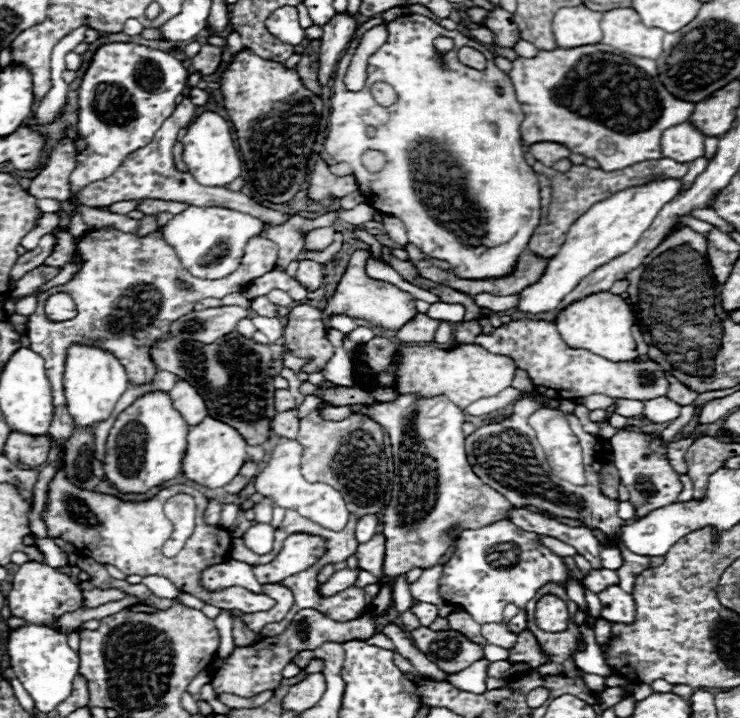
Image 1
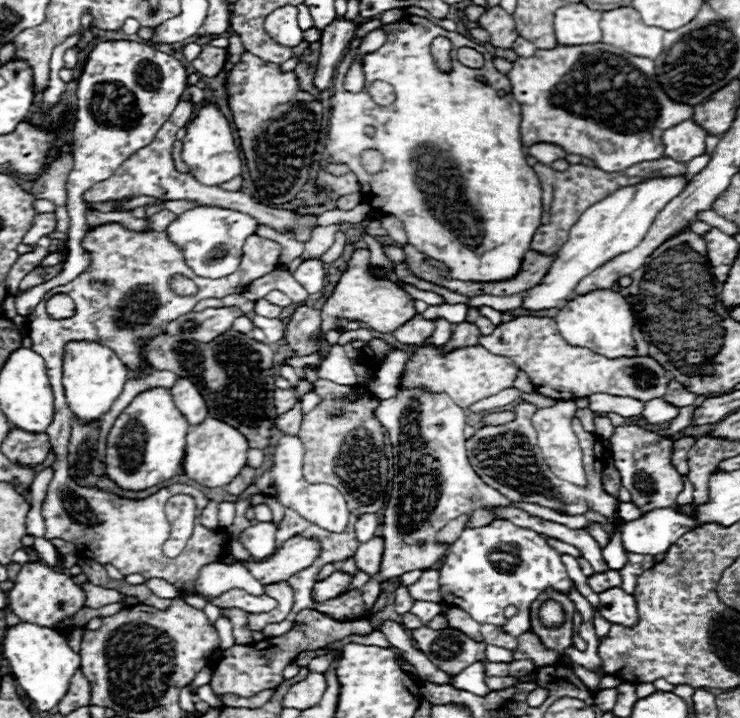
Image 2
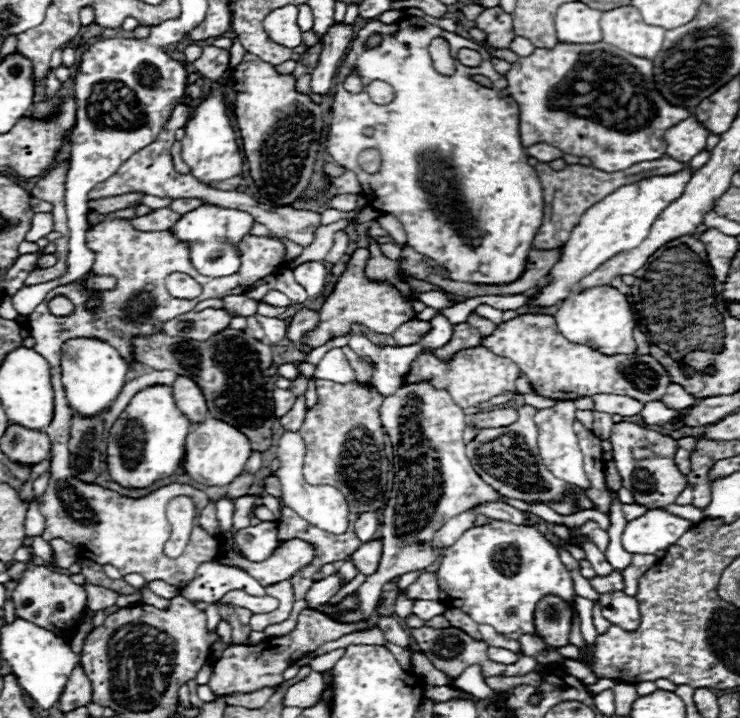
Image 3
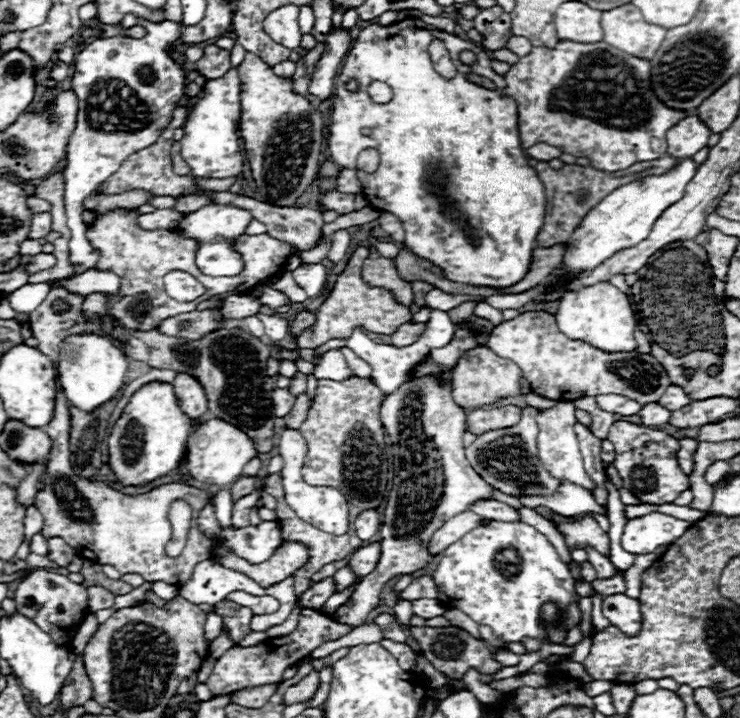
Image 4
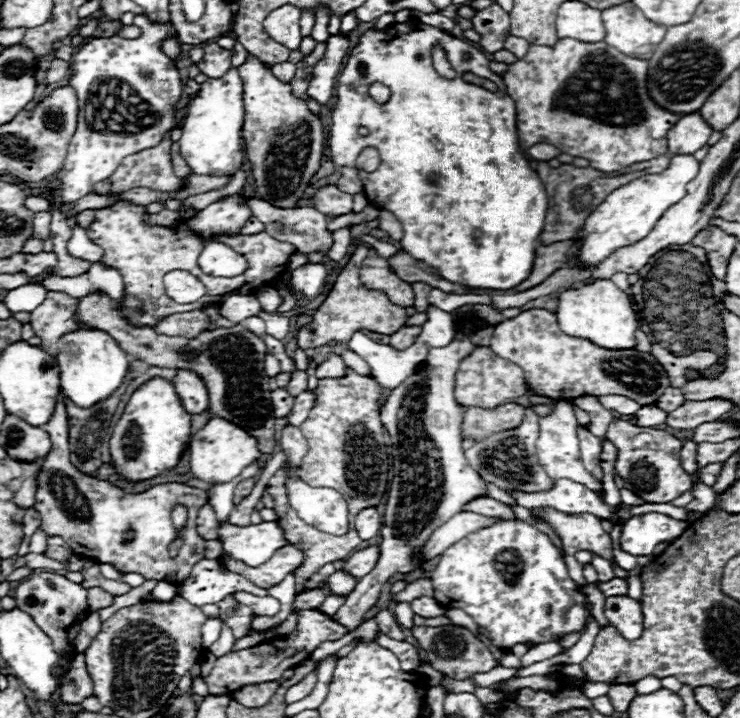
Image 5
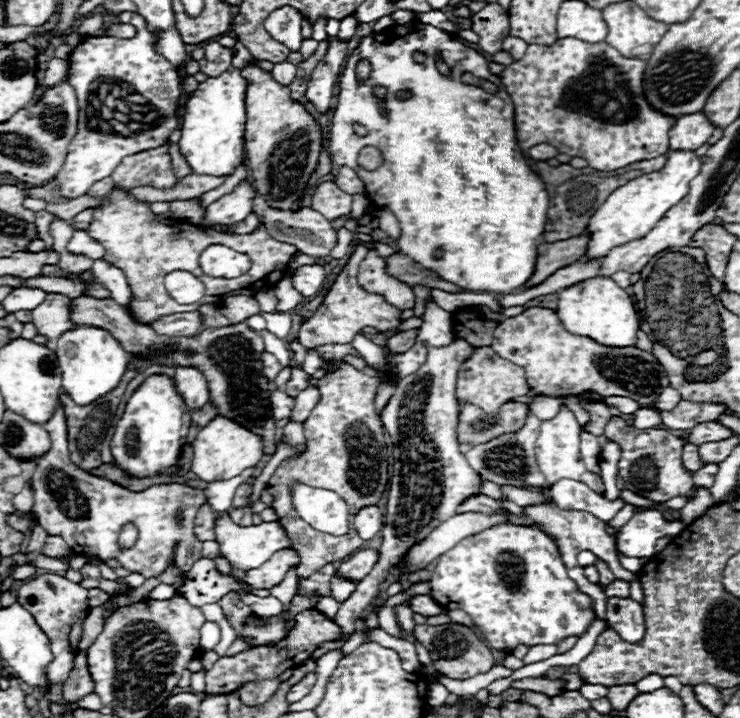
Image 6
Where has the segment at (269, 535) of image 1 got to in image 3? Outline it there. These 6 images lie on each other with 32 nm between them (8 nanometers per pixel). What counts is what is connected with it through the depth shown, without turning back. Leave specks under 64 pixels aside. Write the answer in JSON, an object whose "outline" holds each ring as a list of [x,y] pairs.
{"outline":[[[260,522],[256,526],[248,526],[236,534],[222,532],[226,538],[226,544],[238,544],[240,550],[246,554],[252,562],[262,562],[268,556],[274,554],[278,548],[278,524],[276,522]]]}

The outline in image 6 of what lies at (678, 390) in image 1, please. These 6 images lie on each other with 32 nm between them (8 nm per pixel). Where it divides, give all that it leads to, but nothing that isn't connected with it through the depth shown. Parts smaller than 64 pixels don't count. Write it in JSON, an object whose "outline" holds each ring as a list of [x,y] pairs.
{"outline":[[[668,388],[668,390],[664,390],[664,394],[660,394],[660,398],[654,400],[654,406],[656,406],[658,410],[672,410],[672,408],[678,406],[680,400],[682,400],[680,392],[674,390],[674,388]]]}

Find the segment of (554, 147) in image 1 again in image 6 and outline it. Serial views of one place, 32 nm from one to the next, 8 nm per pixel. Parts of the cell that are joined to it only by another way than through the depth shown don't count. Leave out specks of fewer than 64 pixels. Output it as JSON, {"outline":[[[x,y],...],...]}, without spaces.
{"outline":[[[536,144],[530,150],[526,150],[526,156],[530,156],[532,160],[548,160],[548,158],[554,158],[556,154],[560,152],[550,144]]]}

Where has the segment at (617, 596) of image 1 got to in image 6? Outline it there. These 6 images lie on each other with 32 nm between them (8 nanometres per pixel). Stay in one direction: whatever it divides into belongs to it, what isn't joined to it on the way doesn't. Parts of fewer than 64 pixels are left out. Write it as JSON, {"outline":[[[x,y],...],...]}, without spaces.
{"outline":[[[608,598],[606,620],[628,642],[638,642],[644,636],[644,610],[632,598]]]}

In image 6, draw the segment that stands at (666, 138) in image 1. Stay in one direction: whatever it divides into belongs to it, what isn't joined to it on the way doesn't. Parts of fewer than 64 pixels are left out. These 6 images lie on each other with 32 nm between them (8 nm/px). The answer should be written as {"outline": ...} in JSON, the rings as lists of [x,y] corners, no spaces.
{"outline":[[[686,114],[676,120],[676,126],[672,126],[668,138],[670,138],[670,150],[698,150],[702,144],[708,142],[712,136],[714,126],[700,114]]]}

